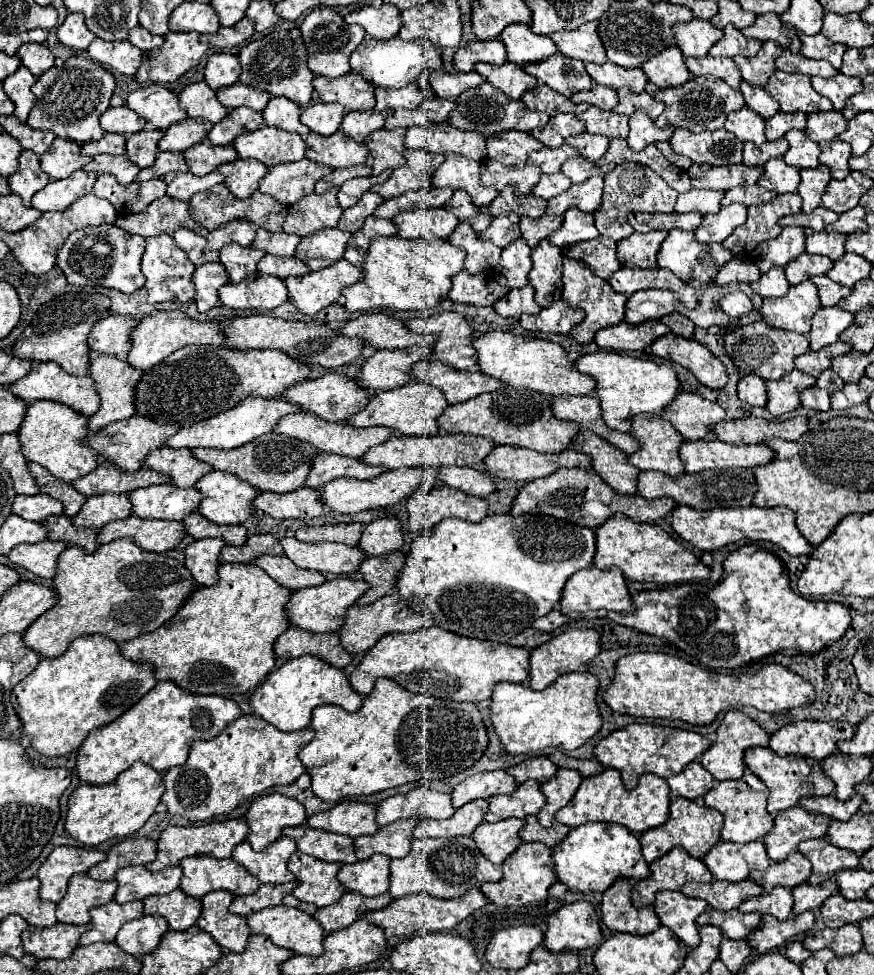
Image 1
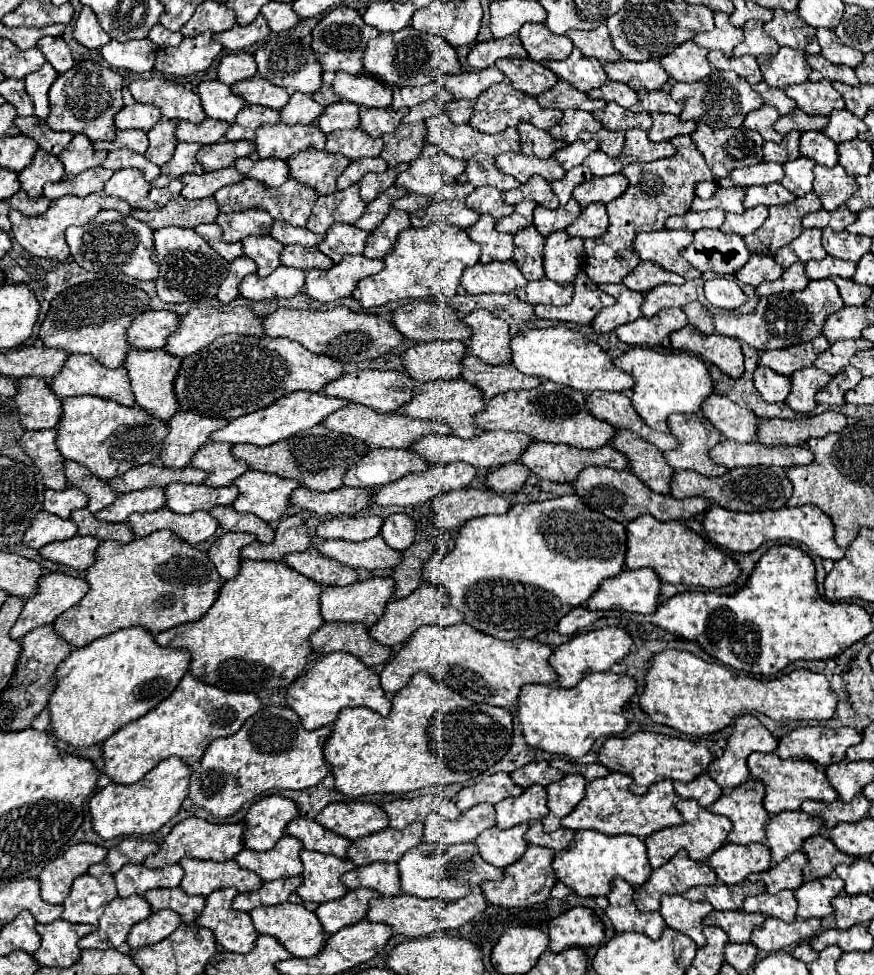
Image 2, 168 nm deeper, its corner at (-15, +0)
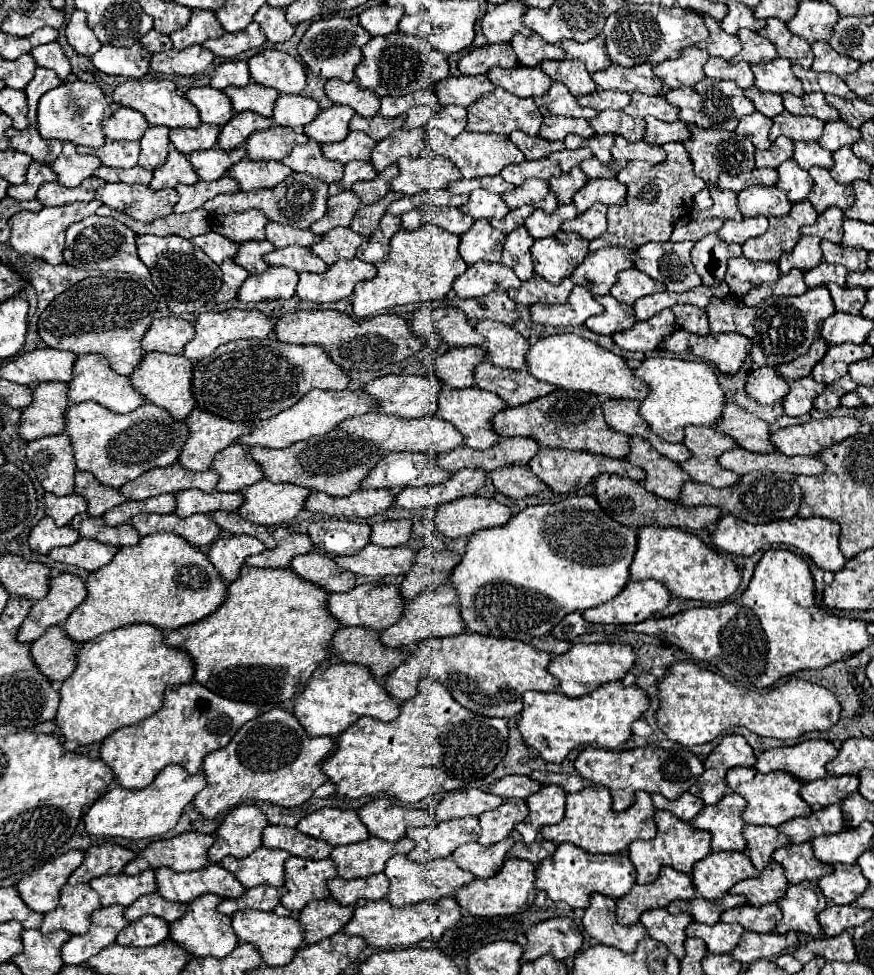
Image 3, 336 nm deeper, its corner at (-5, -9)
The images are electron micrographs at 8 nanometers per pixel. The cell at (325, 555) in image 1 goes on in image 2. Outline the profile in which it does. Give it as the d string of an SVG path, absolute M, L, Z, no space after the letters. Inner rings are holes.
M381 536L369 538L365 542L345 542L345 540L323 540L315 546L321 554L339 560L351 568L395 568L401 562L401 552L389 548Z

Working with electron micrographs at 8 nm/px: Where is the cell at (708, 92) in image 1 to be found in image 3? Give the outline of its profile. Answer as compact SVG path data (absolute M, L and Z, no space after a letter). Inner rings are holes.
M701 79L693 87L679 87L665 95L669 103L679 107L679 119L685 125L697 125L701 129L723 129L733 131L741 117L755 111L755 107L743 95L743 89L737 87L733 81L717 81L717 79Z

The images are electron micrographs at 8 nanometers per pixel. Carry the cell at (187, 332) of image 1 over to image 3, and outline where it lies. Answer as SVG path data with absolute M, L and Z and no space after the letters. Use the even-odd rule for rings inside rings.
M227 309L223 313L199 313L195 319L195 335L183 347L183 355L191 361L199 361L209 357L219 345L235 339L265 339L273 331L273 323L259 311L245 311L245 309Z

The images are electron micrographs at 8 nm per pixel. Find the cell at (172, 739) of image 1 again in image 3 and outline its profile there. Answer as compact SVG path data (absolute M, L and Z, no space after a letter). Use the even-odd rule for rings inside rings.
M185 683L165 691L163 707L157 715L143 719L137 725L123 727L111 733L101 743L101 761L107 763L115 781L125 789L143 789L153 783L157 773L167 765L181 765L185 771L199 773L205 755L225 747L237 729L255 719L257 705L219 697L199 683Z

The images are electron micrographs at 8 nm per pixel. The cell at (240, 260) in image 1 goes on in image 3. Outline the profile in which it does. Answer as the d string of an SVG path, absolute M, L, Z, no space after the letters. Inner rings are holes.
M245 241L239 247L237 255L235 255L235 263L241 265L241 267L245 267L251 275L261 275L261 273L267 271L263 255L267 251L273 251L273 249L275 247L269 245L267 241Z

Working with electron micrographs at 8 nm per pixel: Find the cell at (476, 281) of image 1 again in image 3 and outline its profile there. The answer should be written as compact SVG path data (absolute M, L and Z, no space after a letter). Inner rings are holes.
M479 261L477 265L469 267L453 283L453 291L461 299L489 295L491 291L507 291L511 287L521 287L521 279L513 273L513 269L489 261Z

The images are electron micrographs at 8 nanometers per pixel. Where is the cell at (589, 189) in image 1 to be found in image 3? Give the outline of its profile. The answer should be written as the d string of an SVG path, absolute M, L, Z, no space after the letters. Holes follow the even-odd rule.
M615 177L587 181L587 185L573 195L573 205L577 207L577 213L587 211L593 203L603 203L611 207L621 205L623 201L625 201L625 185L621 185Z

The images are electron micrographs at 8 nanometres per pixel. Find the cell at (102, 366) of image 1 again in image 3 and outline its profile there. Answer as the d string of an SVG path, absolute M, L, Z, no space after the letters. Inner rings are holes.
M145 353L139 361L137 369L129 375L133 389L149 403L169 411L169 415L179 421L187 417L193 409L193 395L189 389L189 377L191 377L193 363L181 355L167 355L167 353Z

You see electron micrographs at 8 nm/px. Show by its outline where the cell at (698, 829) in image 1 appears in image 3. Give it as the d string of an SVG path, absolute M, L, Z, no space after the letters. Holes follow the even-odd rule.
M669 811L655 813L657 837L649 841L633 841L629 845L629 859L637 869L637 883L653 883L659 877L659 869L669 865L681 873L689 873L697 861L711 853L711 833L703 829L695 829L691 823L681 821Z

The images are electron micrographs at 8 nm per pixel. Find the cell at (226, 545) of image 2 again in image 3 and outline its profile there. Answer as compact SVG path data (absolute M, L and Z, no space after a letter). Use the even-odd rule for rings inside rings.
M229 535L229 537L215 539L209 547L207 557L217 569L217 573L221 575L221 579L225 583L231 583L239 577L245 557L257 555L263 549L265 545L251 535Z

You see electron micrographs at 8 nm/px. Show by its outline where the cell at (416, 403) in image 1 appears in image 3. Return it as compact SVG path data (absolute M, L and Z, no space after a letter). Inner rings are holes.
M443 387L439 391L439 417L449 421L451 425L457 427L457 431L463 435L463 443L465 447L471 449L489 449L497 443L497 435L491 431L491 417L495 413L499 413L501 409L505 409L505 403L489 391L481 391L477 387L469 387L469 389L449 389Z

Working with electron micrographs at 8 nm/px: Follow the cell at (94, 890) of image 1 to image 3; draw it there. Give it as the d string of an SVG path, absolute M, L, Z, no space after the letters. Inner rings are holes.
M63 885L59 905L45 915L41 923L41 933L51 933L57 929L65 929L73 935L83 935L91 925L91 913L99 909L99 895L85 885Z

